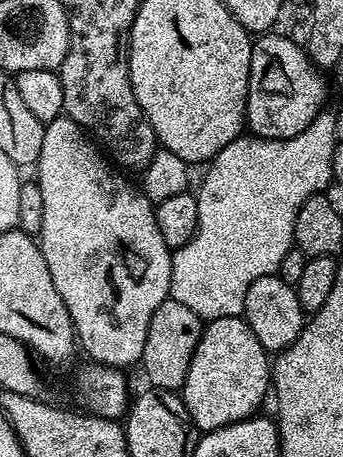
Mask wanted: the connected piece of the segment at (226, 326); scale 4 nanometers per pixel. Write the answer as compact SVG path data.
M245 316L205 322L180 390L184 407L199 434L255 416L271 389L271 354L266 352L260 339L256 339L256 331L252 331Z

